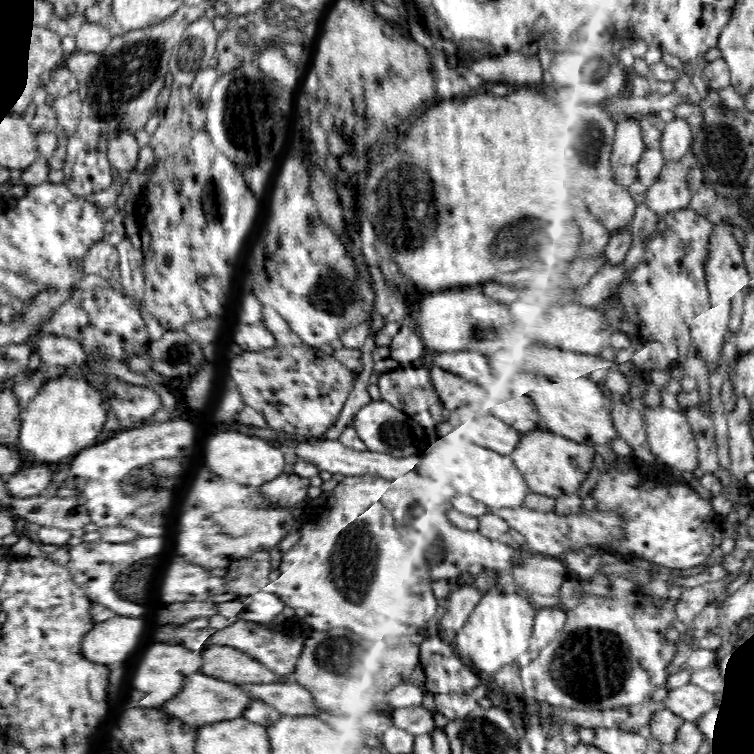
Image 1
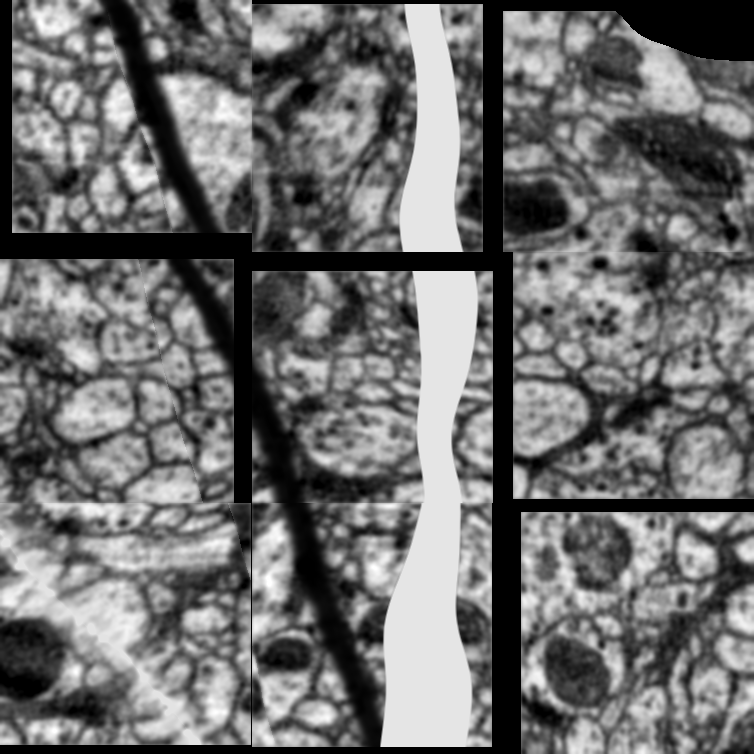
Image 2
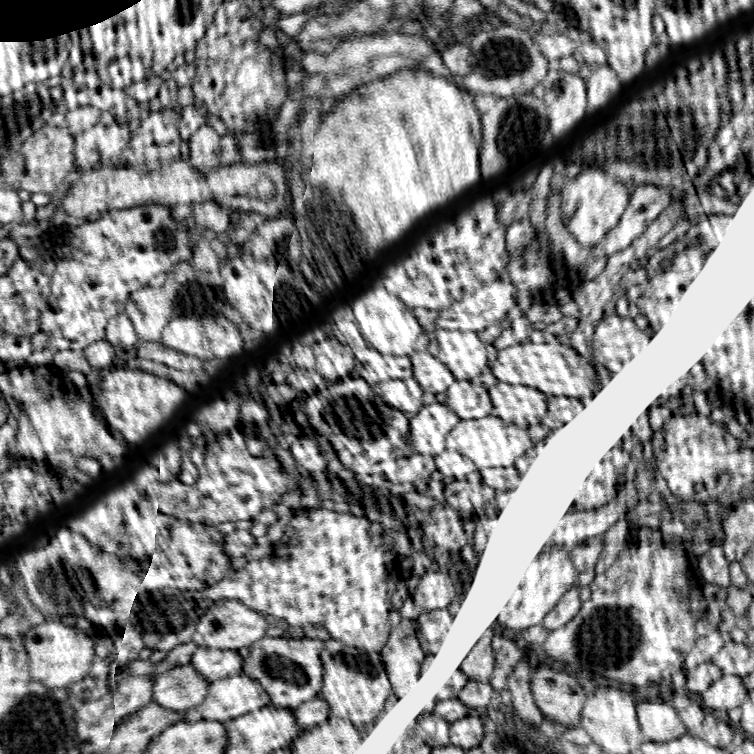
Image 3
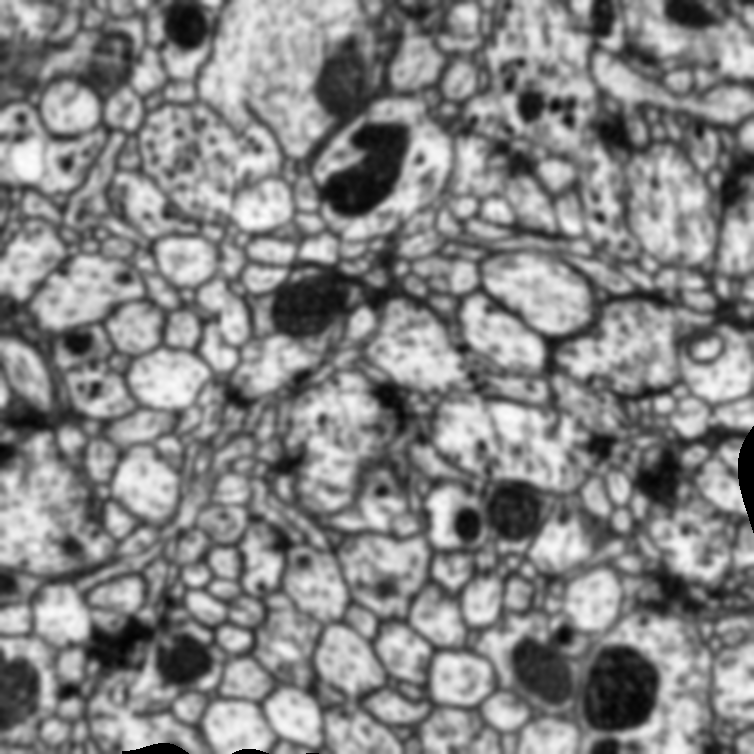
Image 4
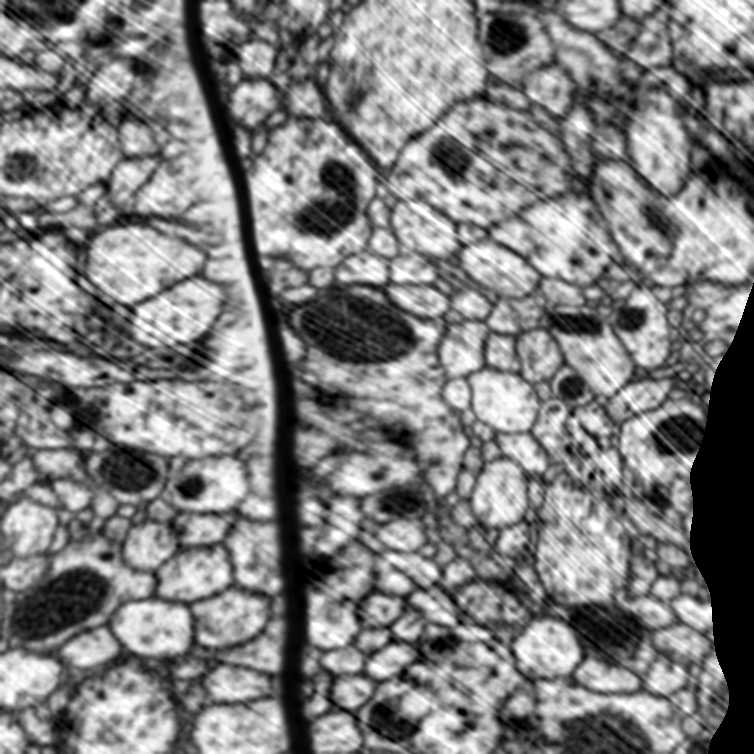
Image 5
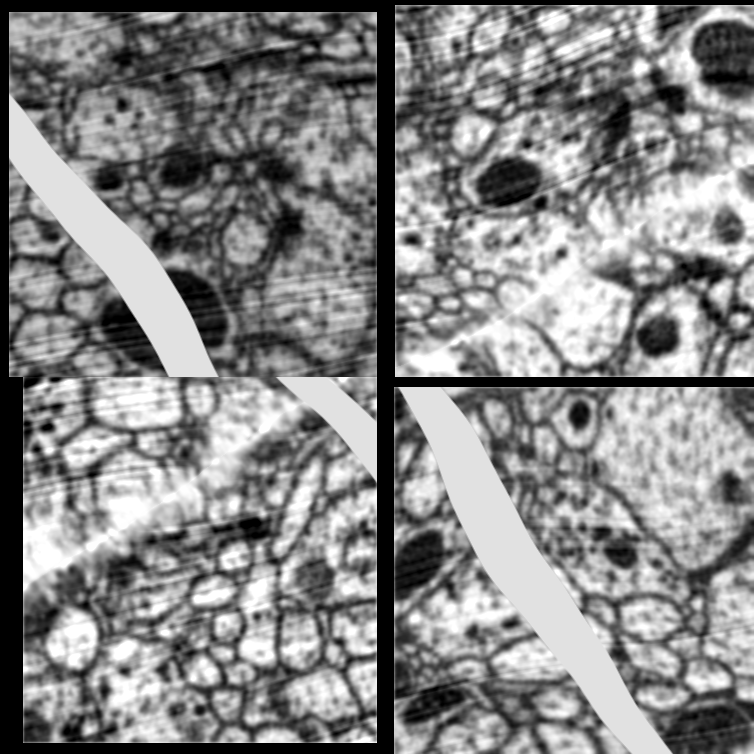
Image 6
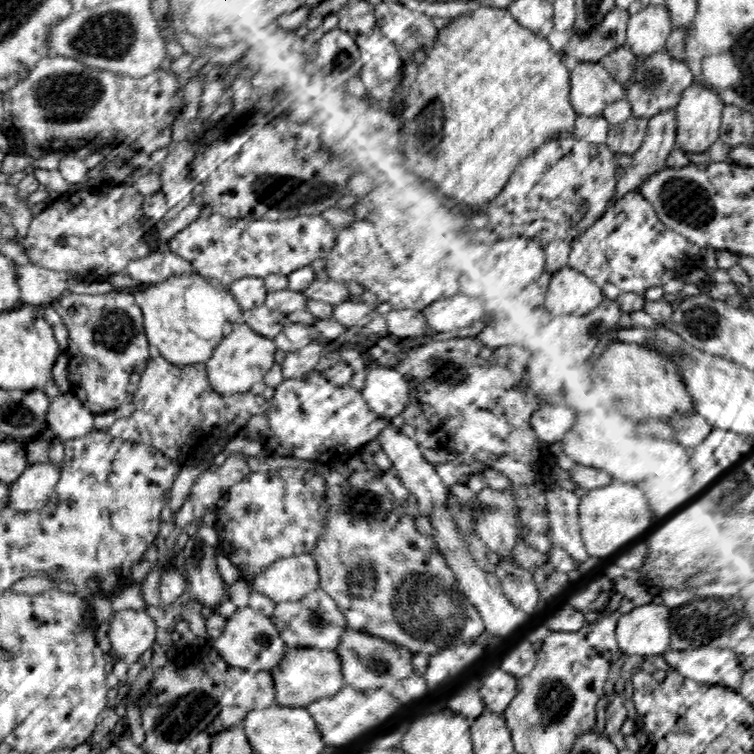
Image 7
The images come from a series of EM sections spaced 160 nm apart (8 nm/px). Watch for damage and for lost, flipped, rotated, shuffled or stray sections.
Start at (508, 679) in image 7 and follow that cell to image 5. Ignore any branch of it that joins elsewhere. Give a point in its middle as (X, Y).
(351, 692)

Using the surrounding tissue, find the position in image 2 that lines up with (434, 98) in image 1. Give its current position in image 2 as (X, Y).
(253, 138)

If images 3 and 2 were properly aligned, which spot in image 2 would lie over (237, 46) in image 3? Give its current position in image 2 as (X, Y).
(350, 76)

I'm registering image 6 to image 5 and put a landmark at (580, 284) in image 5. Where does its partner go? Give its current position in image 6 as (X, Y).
(456, 659)

